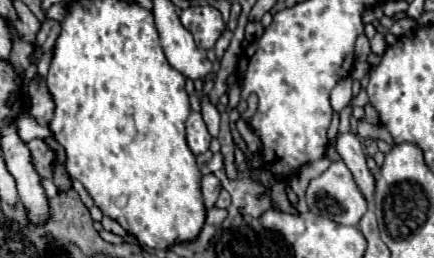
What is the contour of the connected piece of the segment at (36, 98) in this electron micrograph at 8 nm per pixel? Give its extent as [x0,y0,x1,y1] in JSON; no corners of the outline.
[29,78,53,124]

